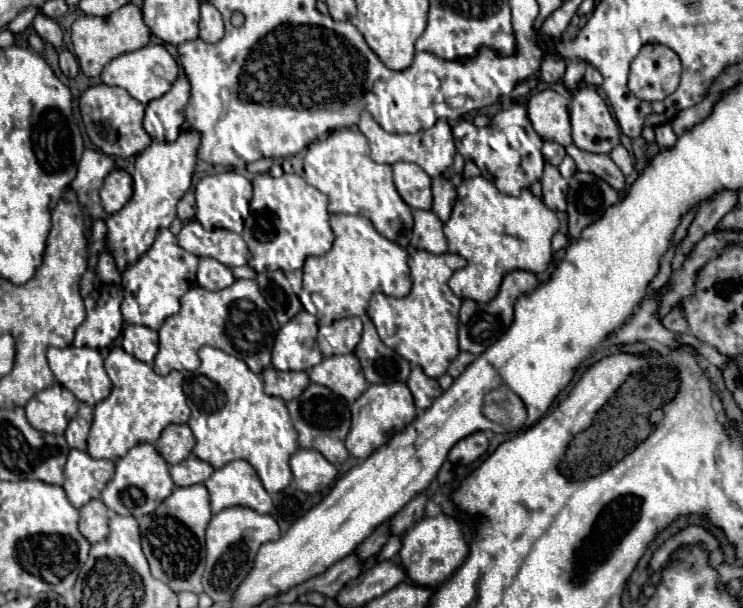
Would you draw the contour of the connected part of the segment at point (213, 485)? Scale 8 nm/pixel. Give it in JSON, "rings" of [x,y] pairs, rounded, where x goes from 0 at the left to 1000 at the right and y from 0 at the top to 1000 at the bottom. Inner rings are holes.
{"rings":[[[312,758],[291,771],[275,798],[283,811],[285,844],[312,831],[334,831],[345,844],[363,844],[366,837],[366,821],[334,758]]]}

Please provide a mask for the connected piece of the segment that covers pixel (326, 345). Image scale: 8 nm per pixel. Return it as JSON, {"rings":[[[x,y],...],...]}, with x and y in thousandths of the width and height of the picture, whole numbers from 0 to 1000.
{"rings":[[[485,521],[455,525],[447,535],[436,535],[428,544],[428,571],[436,587],[447,584],[468,584],[479,574],[487,554],[487,528]]]}

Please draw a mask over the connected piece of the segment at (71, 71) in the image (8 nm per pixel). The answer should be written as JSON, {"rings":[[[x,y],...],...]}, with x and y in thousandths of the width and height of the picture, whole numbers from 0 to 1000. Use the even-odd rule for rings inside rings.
{"rings":[[[83,77],[81,81],[81,113],[89,127],[102,127],[105,123],[105,104],[102,104],[102,94],[89,81]]]}

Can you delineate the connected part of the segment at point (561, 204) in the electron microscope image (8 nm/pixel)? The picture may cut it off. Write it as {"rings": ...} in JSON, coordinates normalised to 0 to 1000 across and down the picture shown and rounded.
{"rings":[[[732,271],[732,288],[727,294],[729,301],[729,321],[732,337],[743,347],[762,347],[762,317],[764,317],[764,298],[754,288],[751,275]]]}

